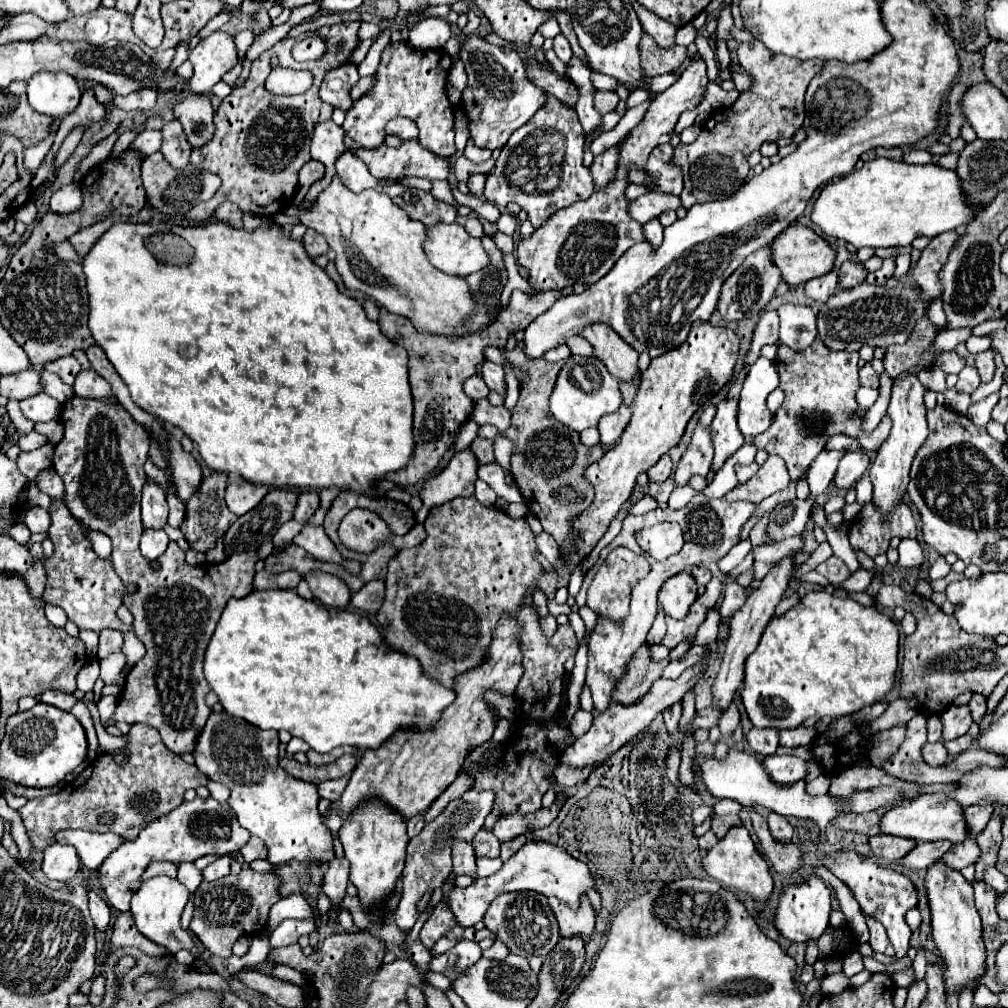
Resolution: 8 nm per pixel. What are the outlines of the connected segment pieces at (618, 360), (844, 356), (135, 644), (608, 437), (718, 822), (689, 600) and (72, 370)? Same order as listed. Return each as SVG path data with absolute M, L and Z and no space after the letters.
M594 323L588 325L582 331L582 337L594 347L594 355L608 367L608 371L620 379L620 381L632 381L634 375L638 373L638 353L624 343L616 335L612 327L606 323Z
M818 339L806 351L792 351L786 345L778 345L778 371L780 371L780 389L786 393L784 403L780 405L774 423L768 431L754 437L758 449L768 451L784 459L790 479L796 481L804 475L806 467L820 455L826 441L834 433L842 433L860 441L862 449L878 450L888 437L892 422L886 415L878 427L866 435L862 433L862 419L852 419L858 409L856 389L859 388L857 352L828 351Z
M126 631L124 633L124 653L126 653L126 659L130 665L134 665L136 661L142 659L144 655L144 645L138 641L138 637L132 633L132 631Z
M622 403L616 413L604 415L604 419L600 419L598 431L600 431L600 443L602 443L602 445L610 447L610 445L614 445L614 443L620 439L624 427L626 427L628 421L630 421L630 413L632 413L630 407Z
M714 815L714 817L712 817L712 827L710 827L710 829L714 831L714 835L716 835L718 839L722 839L724 833L726 833L728 829L736 827L736 825L740 825L738 815Z
M686 571L670 577L658 593L658 601L672 619L684 619L696 597L696 581Z
M66 355L66 357L62 357L62 359L56 359L56 361L48 363L46 369L52 371L52 373L56 373L66 385L74 385L76 375L82 371L82 369L80 369L80 363L78 363L72 355Z

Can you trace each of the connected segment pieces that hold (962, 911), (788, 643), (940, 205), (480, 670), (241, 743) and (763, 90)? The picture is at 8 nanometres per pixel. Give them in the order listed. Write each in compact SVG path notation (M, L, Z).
M936 861L928 867L926 887L932 913L932 937L944 961L944 989L946 993L962 993L964 989L974 991L984 975L986 949L982 941L980 915L974 907L972 885L962 877L962 873L946 867L942 861Z
M808 591L800 603L766 625L756 651L746 659L742 701L754 727L796 729L808 717L844 717L876 701L892 689L898 669L898 625L876 607L864 607L826 591Z
M872 159L864 163L862 169L852 171L850 175L840 177L838 181L828 183L820 197L814 203L814 209L810 213L810 219L814 225L818 225L828 237L844 239L846 243L854 245L856 249L862 247L898 247L898 245L910 245L916 237L936 237L944 231L954 231L964 227L976 217L976 209L972 209L964 193L960 191L960 179L954 171L942 169L934 163L928 165L908 165L902 161L890 161L890 159Z
M512 613L500 615L492 635L492 647L488 647L488 659L484 659L486 663L472 671L464 671L464 675L456 675L456 699L444 709L440 723L436 723L436 731L426 731L424 735L416 735L416 731L400 731L400 735L392 735L384 747L366 751L360 757L346 791L334 803L344 817L348 817L352 807L368 797L384 799L406 819L424 813L432 801L456 779L460 763L464 763L464 755L468 755L472 747L492 739L498 709L484 699L484 693L496 691L500 695L514 695L514 689L524 675L520 655L520 621Z
M212 713L204 731L198 737L194 759L196 767L212 781L220 781L230 787L232 795L228 805L234 809L240 825L248 829L252 835L260 837L268 847L268 861L274 865L288 865L290 861L296 863L320 863L326 865L334 859L332 851L332 835L330 829L322 823L322 815L318 813L318 793L314 783L306 783L294 779L278 765L278 733L276 731L262 731L250 725L244 719L228 717L226 713Z
M760 41L740 43L738 63L754 77L752 91L742 93L734 107L716 109L710 113L710 121L702 125L698 139L692 145L678 145L674 149L672 163L682 167L684 191L682 205L692 207L712 199L728 199L740 189L748 177L748 155L760 149L764 141L778 141L792 137L804 121L804 93L812 77L822 69L820 59L788 59L768 51Z

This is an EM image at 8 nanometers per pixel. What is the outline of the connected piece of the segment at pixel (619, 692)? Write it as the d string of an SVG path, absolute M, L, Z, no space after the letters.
M642 645L632 657L632 663L628 663L628 671L620 677L620 683L612 695L612 705L638 703L650 691L652 683L660 679L660 671L664 671L666 665L668 661L650 661L648 645Z

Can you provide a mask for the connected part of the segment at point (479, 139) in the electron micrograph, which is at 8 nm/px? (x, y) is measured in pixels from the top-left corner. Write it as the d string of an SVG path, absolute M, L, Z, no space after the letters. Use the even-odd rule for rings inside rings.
M468 35L460 47L460 59L466 65L466 73L468 73L468 85L462 91L462 111L468 117L468 129L470 129L470 139L476 143L476 147L480 149L490 149L494 151L496 147L504 147L506 141L510 139L510 135L522 127L524 123L528 123L532 119L532 115L542 107L546 95L542 89L536 89L524 75L524 65L522 59L518 57L518 53L510 47L498 47L488 43L486 39L482 39L480 35Z

